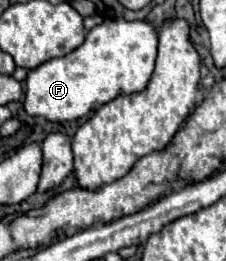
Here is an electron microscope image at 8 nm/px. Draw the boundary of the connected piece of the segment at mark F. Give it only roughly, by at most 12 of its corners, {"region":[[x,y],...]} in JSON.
{"region":[[105,20],[25,78],[23,108],[87,116],[149,84],[157,30]]}

